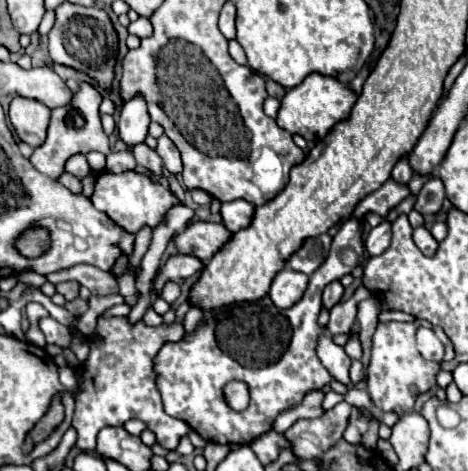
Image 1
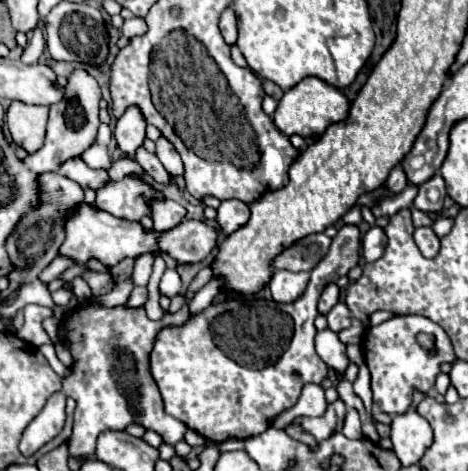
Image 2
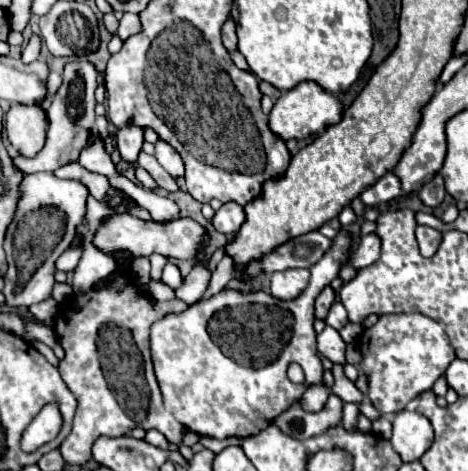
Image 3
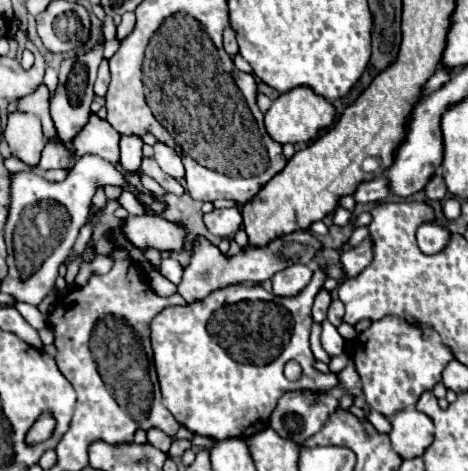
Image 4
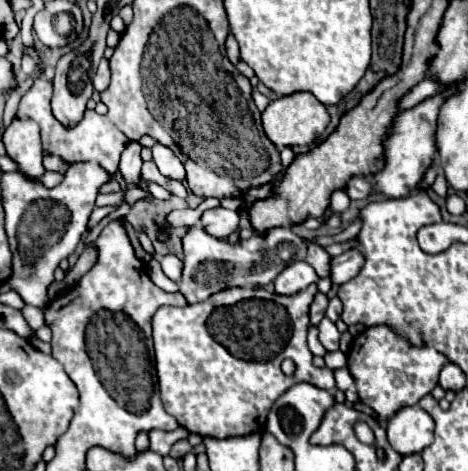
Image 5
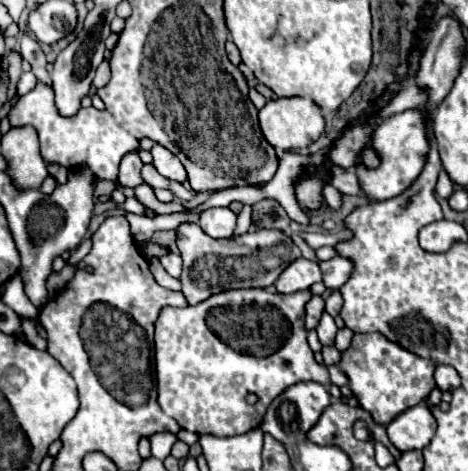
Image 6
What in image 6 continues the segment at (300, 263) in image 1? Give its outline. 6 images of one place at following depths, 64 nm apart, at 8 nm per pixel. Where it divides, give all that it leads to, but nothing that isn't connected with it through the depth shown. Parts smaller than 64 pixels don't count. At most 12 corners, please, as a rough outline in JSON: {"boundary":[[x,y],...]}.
{"boundary":[[178,228],[182,294],[266,288],[302,256],[278,228],[210,238]]}

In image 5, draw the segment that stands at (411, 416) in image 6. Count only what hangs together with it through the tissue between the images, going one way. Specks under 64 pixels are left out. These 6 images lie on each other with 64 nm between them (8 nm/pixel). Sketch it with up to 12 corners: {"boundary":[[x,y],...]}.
{"boundary":[[420,406],[388,420],[388,442],[418,454],[434,440],[434,420]]}

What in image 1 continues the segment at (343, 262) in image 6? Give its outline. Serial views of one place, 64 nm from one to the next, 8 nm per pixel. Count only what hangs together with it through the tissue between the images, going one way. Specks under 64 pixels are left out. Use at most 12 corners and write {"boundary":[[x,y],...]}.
{"boundary":[[382,220],[366,238],[366,252],[378,256],[390,246],[392,222]]}

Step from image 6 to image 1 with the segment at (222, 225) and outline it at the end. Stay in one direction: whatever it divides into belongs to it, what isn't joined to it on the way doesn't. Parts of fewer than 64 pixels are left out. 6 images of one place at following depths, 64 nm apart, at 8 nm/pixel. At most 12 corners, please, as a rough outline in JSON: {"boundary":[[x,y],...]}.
{"boundary":[[246,200],[222,204],[230,232],[250,226],[256,206]]}

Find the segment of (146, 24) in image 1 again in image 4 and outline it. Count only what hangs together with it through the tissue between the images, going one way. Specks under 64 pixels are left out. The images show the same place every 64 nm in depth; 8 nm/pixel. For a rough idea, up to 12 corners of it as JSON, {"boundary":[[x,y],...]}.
{"boundary":[[134,12],[122,14],[118,24],[118,40],[134,30],[136,24]]}

